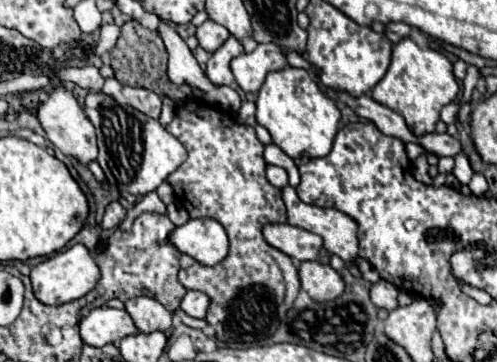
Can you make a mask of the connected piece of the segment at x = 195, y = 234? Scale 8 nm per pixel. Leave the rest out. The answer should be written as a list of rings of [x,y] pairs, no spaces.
[[[188,219],[170,233],[168,243],[202,265],[216,265],[228,255],[228,235],[216,219]]]

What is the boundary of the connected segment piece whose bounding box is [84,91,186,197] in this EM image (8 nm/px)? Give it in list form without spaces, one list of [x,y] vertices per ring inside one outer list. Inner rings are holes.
[[[88,93],[84,101],[84,111],[98,131],[98,165],[106,173],[106,179],[114,177],[120,193],[132,193],[142,197],[154,191],[172,171],[176,171],[184,159],[184,145],[170,135],[158,119],[152,119],[130,105],[120,105],[114,97],[106,93]]]

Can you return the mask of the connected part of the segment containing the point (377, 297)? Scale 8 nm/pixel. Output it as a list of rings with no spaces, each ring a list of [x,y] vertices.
[[[380,279],[378,283],[372,283],[372,287],[370,287],[370,299],[376,307],[384,307],[388,311],[396,309],[398,307],[396,297],[398,297],[398,289],[390,281]]]

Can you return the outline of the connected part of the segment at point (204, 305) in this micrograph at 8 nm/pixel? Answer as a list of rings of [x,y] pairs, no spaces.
[[[188,291],[182,301],[180,301],[180,309],[190,315],[190,317],[196,317],[196,319],[204,319],[206,317],[206,311],[208,311],[208,305],[210,305],[210,299],[208,295],[204,295],[202,291]]]

